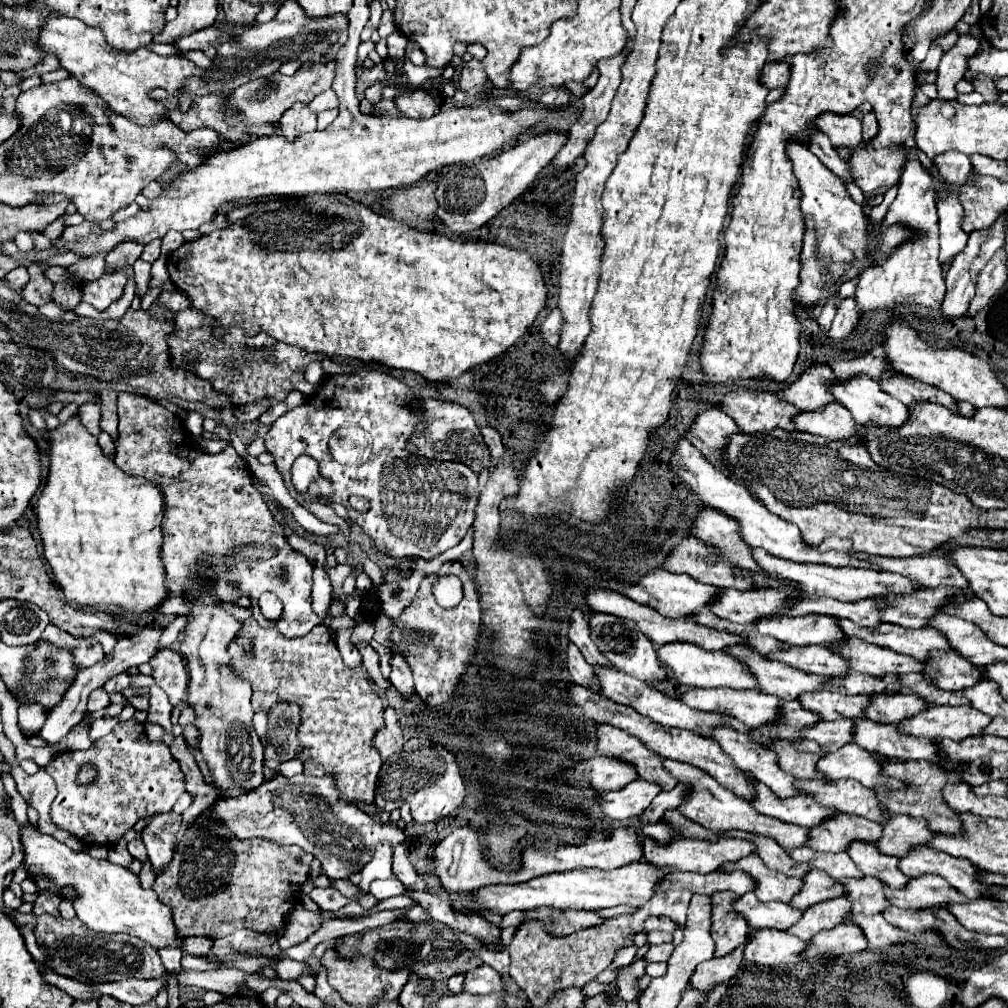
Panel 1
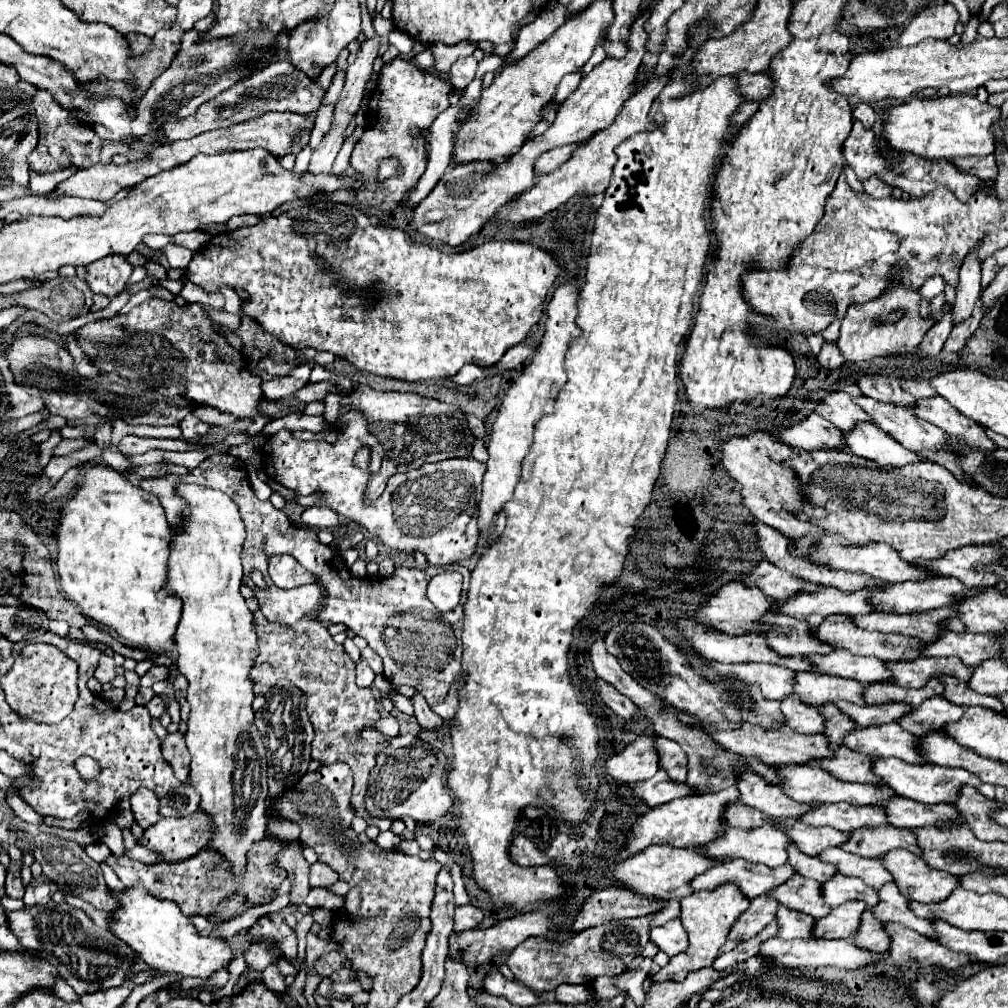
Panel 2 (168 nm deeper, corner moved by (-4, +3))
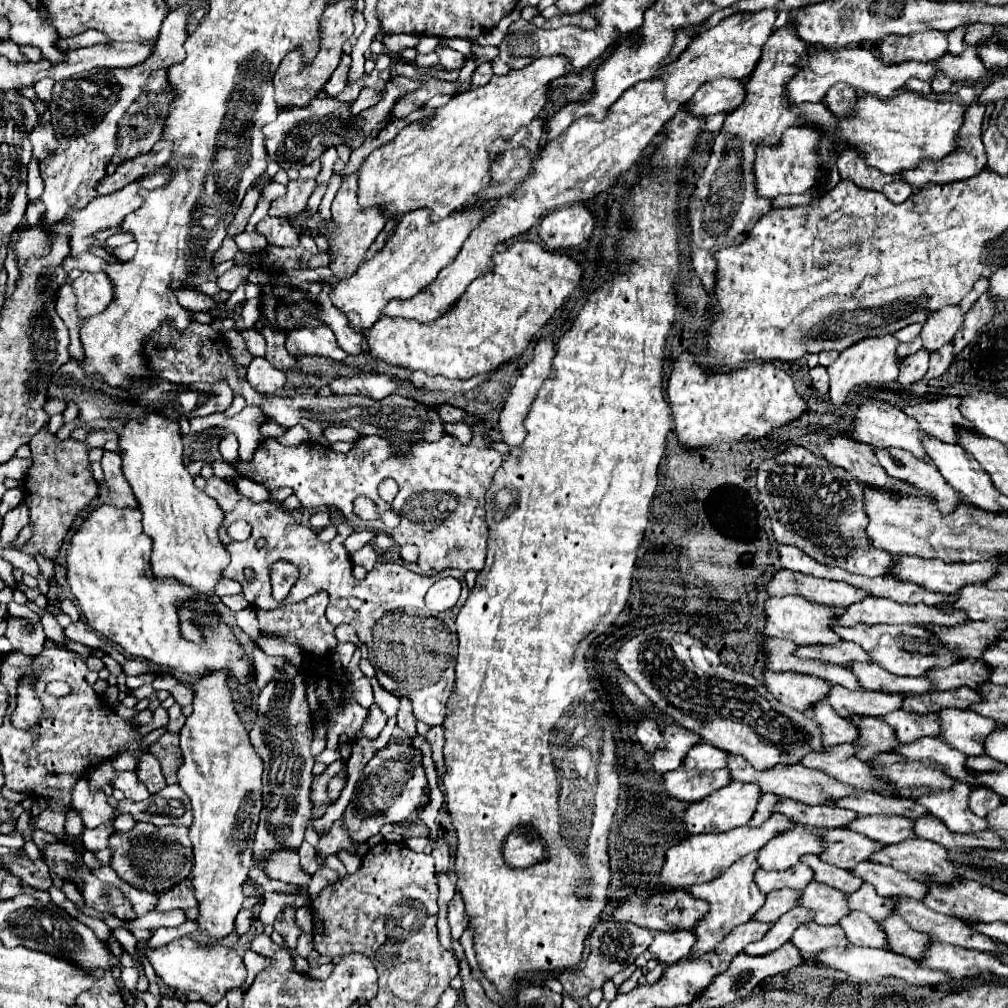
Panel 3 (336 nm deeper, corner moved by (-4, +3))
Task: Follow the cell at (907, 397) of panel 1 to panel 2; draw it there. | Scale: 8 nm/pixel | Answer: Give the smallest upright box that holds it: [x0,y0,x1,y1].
[912,394,996,450]

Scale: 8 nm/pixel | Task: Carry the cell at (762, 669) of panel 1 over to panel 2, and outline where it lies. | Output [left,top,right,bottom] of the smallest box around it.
[794,672,866,706]

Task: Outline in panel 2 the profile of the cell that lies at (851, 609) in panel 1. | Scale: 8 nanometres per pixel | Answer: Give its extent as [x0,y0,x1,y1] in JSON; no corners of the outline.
[854,608,954,640]

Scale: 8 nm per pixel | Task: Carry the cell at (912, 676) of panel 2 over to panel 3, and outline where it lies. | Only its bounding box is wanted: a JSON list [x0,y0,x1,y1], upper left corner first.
[928,660,990,690]

